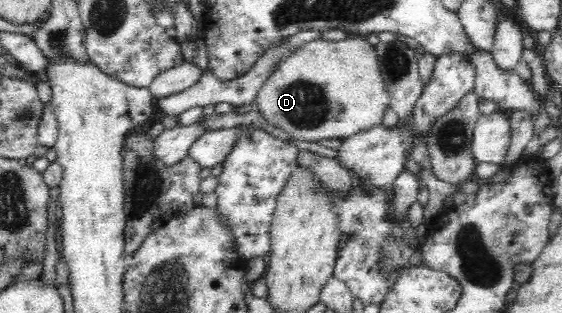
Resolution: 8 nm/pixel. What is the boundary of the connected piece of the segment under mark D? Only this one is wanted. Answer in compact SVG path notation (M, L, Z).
M348 35L344 40L314 40L302 44L286 56L280 57L266 80L260 85L255 98L255 108L263 118L276 128L282 128L295 142L345 139L372 125L380 124L390 99L383 83L375 47L365 36Z

